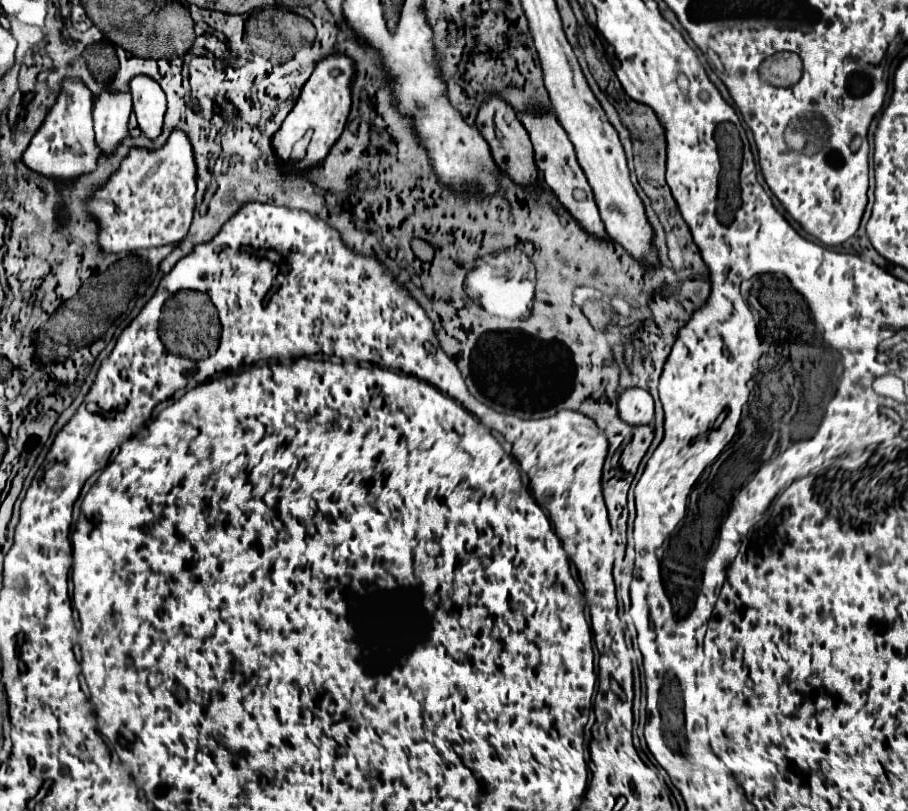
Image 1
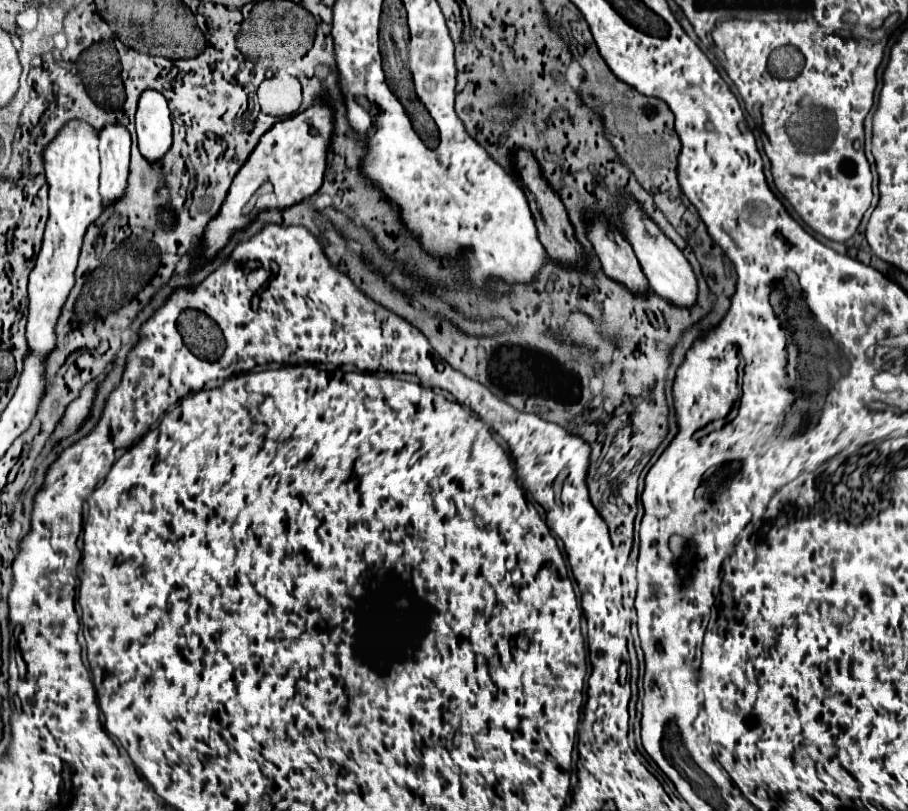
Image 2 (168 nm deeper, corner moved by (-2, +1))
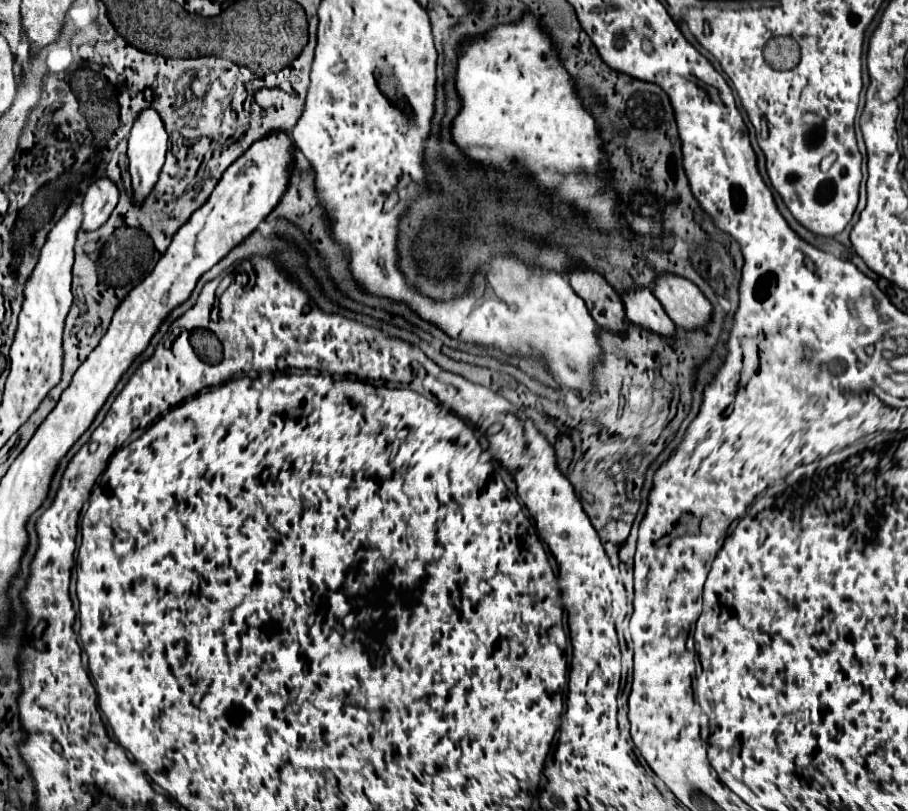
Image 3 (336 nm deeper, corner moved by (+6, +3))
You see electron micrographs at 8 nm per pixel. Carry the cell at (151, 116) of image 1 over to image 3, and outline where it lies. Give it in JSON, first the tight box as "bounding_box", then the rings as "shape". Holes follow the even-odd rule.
{"bounding_box":[128,109,168,201],"shape":[[[142,109],[132,125],[128,139],[130,175],[134,199],[142,201],[158,181],[168,147],[168,133],[156,109]]]}

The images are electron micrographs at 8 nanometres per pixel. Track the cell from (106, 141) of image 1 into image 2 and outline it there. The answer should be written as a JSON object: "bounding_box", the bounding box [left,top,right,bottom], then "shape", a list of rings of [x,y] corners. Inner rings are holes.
{"bounding_box":[100,125,130,205],"shape":[[[108,125],[100,133],[100,195],[102,205],[114,205],[128,185],[130,133],[122,125]]]}

